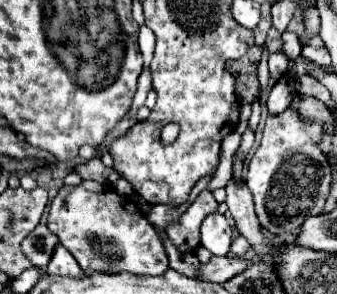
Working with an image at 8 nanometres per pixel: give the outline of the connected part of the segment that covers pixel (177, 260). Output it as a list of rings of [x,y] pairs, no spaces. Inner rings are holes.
[[[161,234],[161,240],[163,240],[163,246],[165,246],[167,256],[169,256],[169,268],[173,268],[173,270],[177,270],[177,272],[181,272],[181,274],[185,274],[189,278],[195,278],[195,272],[197,272],[195,268],[199,266],[197,256],[193,252],[179,254],[177,248],[173,248],[173,244],[167,238],[167,234]]]

